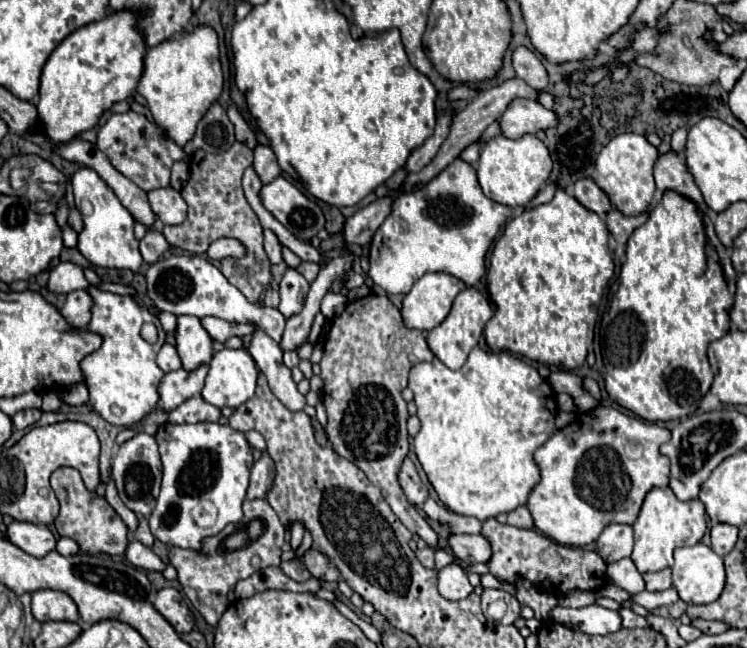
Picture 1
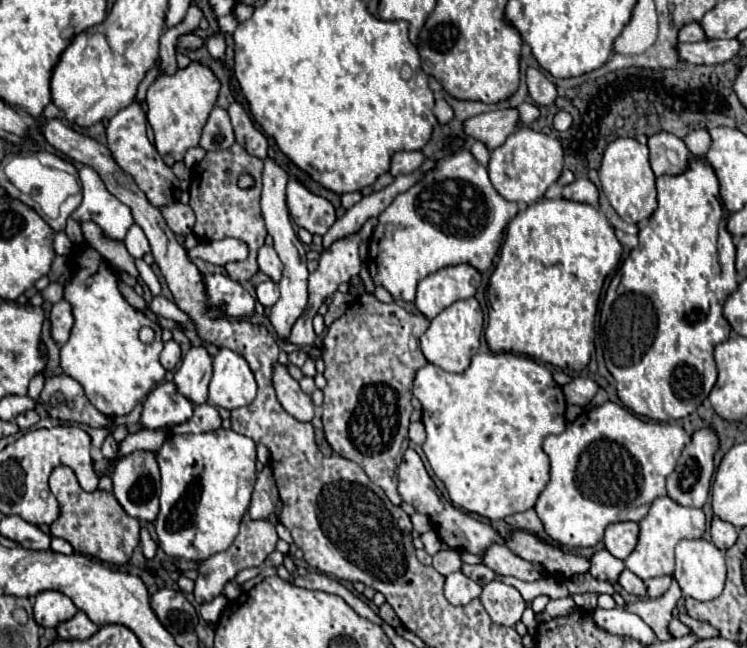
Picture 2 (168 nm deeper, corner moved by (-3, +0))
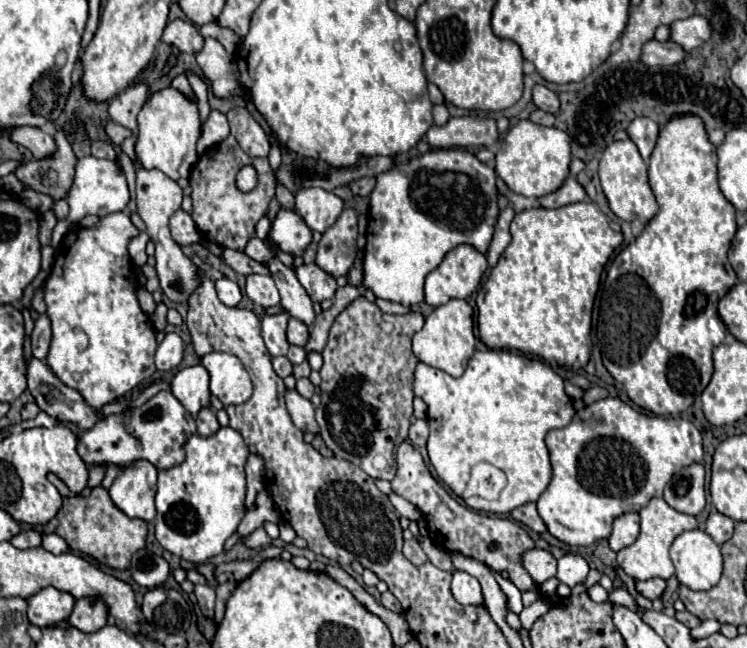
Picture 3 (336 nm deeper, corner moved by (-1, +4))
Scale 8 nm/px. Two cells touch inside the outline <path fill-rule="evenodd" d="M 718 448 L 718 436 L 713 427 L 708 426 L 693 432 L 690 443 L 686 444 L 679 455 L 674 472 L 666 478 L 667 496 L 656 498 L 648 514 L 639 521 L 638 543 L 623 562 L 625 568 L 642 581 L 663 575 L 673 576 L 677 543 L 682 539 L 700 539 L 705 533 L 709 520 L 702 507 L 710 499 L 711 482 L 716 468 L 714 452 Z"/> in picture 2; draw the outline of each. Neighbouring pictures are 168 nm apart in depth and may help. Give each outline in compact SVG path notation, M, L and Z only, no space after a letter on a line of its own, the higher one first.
M704 427L691 434L690 443L686 444L679 455L674 472L666 478L667 497L684 507L703 509L710 499L711 482L715 474L714 452L719 448L719 441L713 427Z
M667 496L656 498L648 514L639 521L638 543L634 551L623 561L625 568L640 577L642 581L663 575L673 576L673 571L675 571L674 550L677 543L682 539L702 538L708 525L709 520L703 509L678 505Z

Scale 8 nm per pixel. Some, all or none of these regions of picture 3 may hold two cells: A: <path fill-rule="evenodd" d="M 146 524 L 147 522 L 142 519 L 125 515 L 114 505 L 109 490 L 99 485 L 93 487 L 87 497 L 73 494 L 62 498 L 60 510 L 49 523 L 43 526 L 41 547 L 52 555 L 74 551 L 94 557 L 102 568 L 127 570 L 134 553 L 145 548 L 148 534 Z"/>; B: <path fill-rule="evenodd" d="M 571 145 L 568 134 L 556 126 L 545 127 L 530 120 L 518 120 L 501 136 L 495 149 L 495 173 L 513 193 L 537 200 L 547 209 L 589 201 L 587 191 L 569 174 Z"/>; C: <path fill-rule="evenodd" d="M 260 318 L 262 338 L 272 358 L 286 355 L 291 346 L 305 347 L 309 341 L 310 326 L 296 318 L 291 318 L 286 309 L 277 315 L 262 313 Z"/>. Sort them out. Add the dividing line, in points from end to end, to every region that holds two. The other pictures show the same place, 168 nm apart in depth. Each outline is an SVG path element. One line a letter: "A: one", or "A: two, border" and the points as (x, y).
A: two, border (43, 534), (57, 534), (70, 550)
B: two, border (569, 174), (555, 190), (548, 194), (543, 194), (537, 200)
C: two, border (291, 318), (286, 326), (287, 341), (291, 345)

